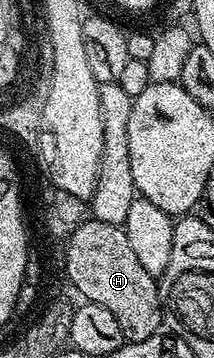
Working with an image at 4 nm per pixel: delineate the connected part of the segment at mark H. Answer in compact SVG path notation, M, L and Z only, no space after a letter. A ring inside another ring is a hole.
M88 218L67 237L66 244L68 249L64 252L64 272L68 275L69 282L84 295L83 299L87 303L106 307L114 314L125 341L142 342L161 331L164 310L160 307L160 285L157 277L151 276L143 268L142 262L138 262L138 257L134 255L134 249L131 248L121 225Z

